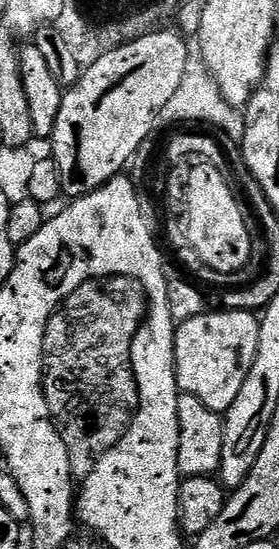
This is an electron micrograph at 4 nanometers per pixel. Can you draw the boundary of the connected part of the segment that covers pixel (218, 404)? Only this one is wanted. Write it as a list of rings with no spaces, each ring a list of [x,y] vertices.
[[[208,311],[197,315],[197,319],[189,319],[188,321],[178,322],[175,330],[175,378],[179,384],[180,393],[188,393],[197,399],[201,399],[201,403],[205,403],[205,407],[209,407],[209,411],[220,415],[226,415],[229,407],[233,407],[233,399],[237,399],[237,394],[241,392],[241,386],[245,383],[245,375],[249,375],[249,367],[253,367],[253,359],[257,359],[257,331],[259,330],[259,317],[254,313],[242,313],[241,311]]]

